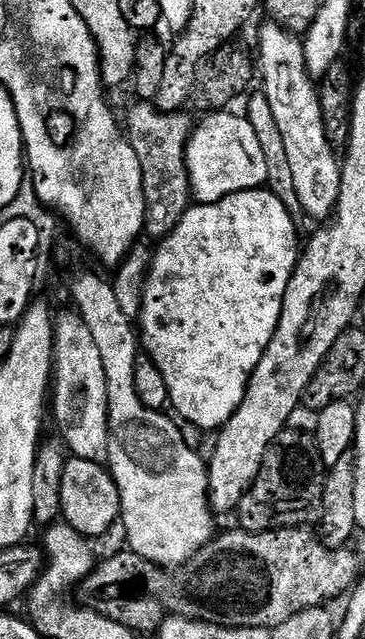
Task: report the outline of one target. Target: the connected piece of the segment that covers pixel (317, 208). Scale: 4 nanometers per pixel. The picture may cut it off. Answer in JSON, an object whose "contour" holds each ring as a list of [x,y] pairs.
{"contour":[[[267,22],[262,31],[262,67],[260,63],[260,79],[266,82],[264,93],[268,97],[268,105],[272,105],[272,113],[276,116],[276,126],[284,136],[284,149],[288,152],[288,162],[292,169],[292,185],[296,185],[296,197],[300,197],[303,212],[316,219],[325,220],[331,216],[339,199],[340,181],[342,180],[341,164],[334,148],[324,135],[319,90],[315,89],[315,80],[306,71],[302,39],[297,34],[285,31],[277,23]]]}

